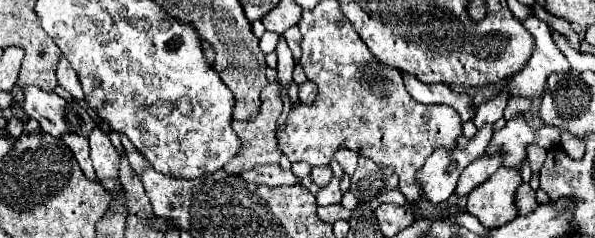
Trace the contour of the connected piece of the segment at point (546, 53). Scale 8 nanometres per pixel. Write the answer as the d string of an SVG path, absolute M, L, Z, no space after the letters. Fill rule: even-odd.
M531 16L522 24L534 36L533 55L525 69L519 71L505 87L513 89L513 95L525 95L533 99L543 93L547 75L551 75L553 71L563 71L563 67L569 67L569 63L559 53L559 49L555 49L549 26L545 22Z

